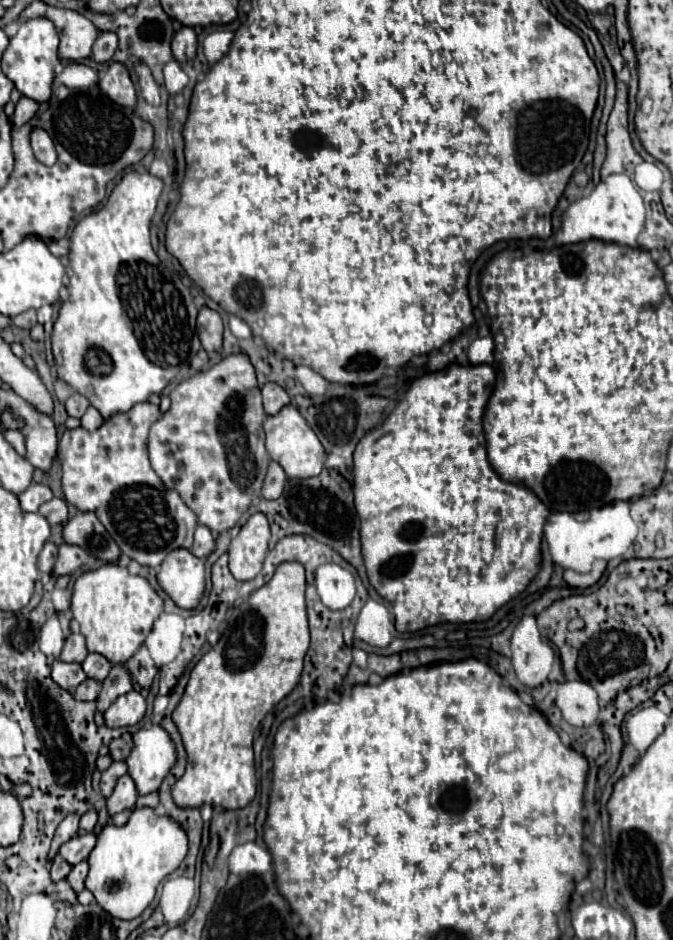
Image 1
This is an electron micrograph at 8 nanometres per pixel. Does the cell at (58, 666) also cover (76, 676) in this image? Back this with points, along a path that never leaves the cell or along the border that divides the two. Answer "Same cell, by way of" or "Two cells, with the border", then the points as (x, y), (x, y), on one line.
Same cell, by way of (67, 672)

